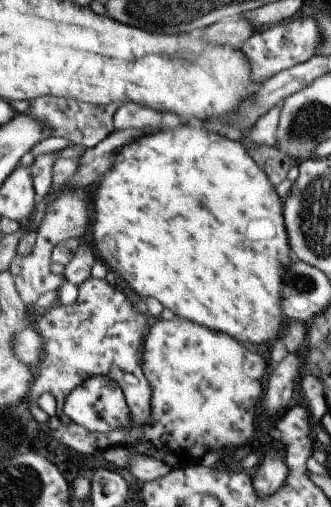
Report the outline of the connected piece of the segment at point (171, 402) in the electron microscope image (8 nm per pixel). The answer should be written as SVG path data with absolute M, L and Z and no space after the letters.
M157 317L151 326L144 345L145 373L153 387L151 404L153 415L150 424L142 433L142 442L113 445L105 449L101 456L119 467L129 468L136 455L157 458L173 469L196 466L209 451L231 451L243 447L255 439L255 413L264 397L267 363L263 355L251 353L249 345L238 342L227 333L211 331L206 325L199 325L181 317L171 320Z

